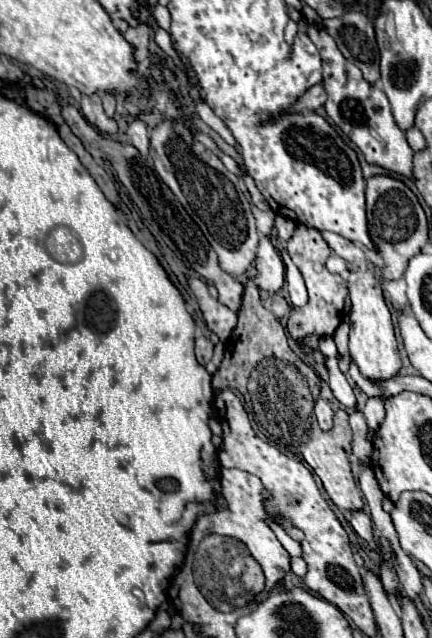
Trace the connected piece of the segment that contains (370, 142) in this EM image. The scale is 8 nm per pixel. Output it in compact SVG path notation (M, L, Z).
M309 24L307 36L317 46L317 50L323 58L323 88L327 92L327 102L323 108L325 108L327 116L363 152L363 156L369 164L381 166L389 172L401 174L409 180L415 180L413 178L413 154L415 152L407 144L405 132L399 130L399 126L395 126L391 106L389 106L389 100L383 94L383 90L377 84L369 84L363 80L361 70L339 52L335 40L325 32L325 28L321 24Z

